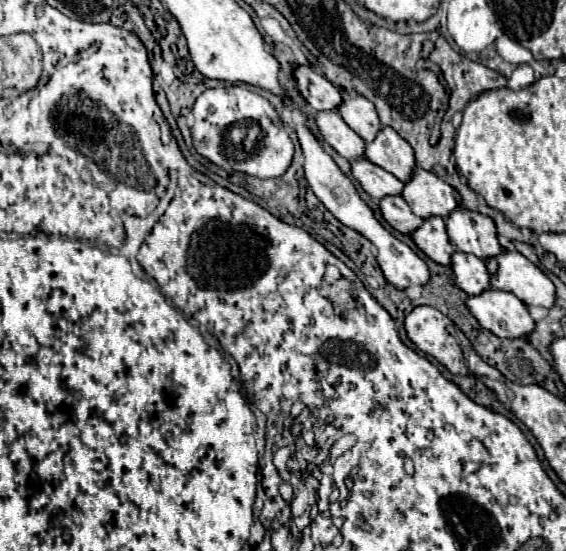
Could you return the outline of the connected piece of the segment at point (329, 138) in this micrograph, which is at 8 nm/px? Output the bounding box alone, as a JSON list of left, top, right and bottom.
[315,110,365,160]

